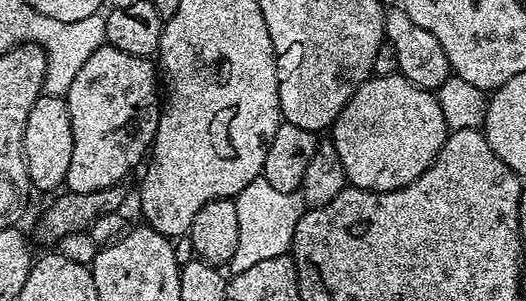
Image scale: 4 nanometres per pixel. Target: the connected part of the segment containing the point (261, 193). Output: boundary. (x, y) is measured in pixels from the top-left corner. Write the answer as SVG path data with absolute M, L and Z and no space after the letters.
M259 176L248 187L238 192L233 198L236 207L236 227L240 227L240 239L236 239L236 255L232 255L228 266L231 274L248 271L248 267L256 267L256 263L264 263L264 259L276 259L276 255L287 255L291 252L296 223L300 223L302 214L308 206L301 192L285 193L276 191L262 176Z

